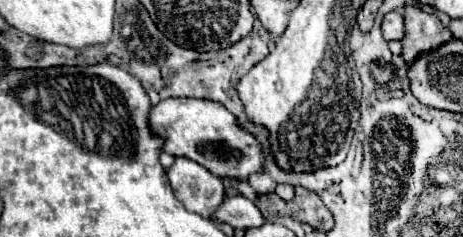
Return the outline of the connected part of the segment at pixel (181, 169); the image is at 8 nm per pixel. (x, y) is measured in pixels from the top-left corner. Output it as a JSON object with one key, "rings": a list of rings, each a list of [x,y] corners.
{"rings":[[[175,158],[173,166],[167,170],[167,180],[177,200],[189,212],[197,212],[203,218],[211,218],[225,198],[221,178],[189,158]]]}

